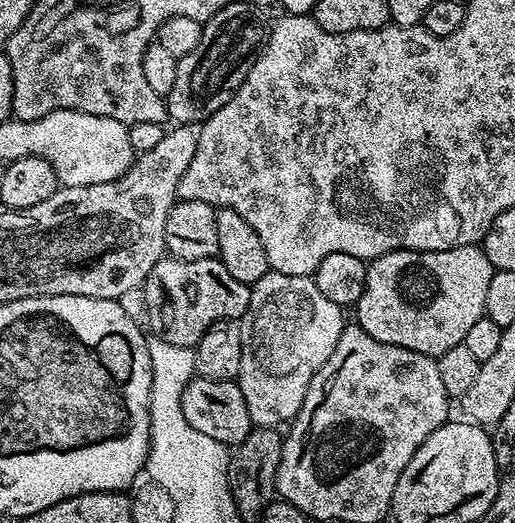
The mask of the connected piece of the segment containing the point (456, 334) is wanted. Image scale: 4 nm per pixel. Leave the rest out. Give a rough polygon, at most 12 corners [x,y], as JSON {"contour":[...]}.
{"contour":[[479,245],[367,263],[355,325],[438,359],[485,317]]}

